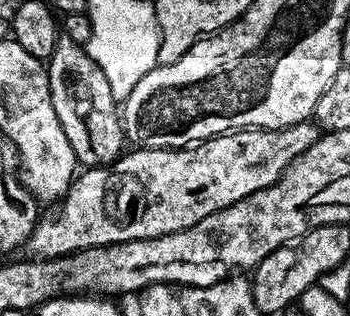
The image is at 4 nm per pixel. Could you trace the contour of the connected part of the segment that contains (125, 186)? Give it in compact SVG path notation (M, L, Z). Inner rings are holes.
M303 122L301 124L293 124L287 128L248 128L245 130L235 130L225 133L221 136L214 136L210 140L203 140L193 146L185 148L140 148L137 150L127 151L125 154L119 155L109 166L90 166L85 169L70 185L64 199L61 201L58 216L54 216L51 220L46 218L39 219L34 226L34 232L28 241L29 247L34 247L33 255L40 260L56 260L59 258L69 257L69 252L78 252L81 248L94 248L97 244L106 244L105 246L117 246L127 244L129 240L157 240L159 236L171 236L173 232L179 232L185 228L196 226L196 222L200 222L204 218L208 218L217 212L223 212L228 206L232 206L236 202L240 202L244 198L248 198L256 190L266 188L269 184L282 176L285 169L297 156L302 154L304 150L308 150L308 146L312 146L318 141L320 129L313 122Z

